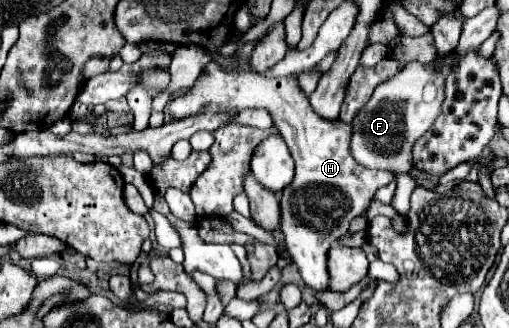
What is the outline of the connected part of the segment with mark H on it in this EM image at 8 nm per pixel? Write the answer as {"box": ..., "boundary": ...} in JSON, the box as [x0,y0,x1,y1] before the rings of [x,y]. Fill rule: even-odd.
{"box":[170,42,394,290],"boundary":[[[254,42],[244,44],[236,56],[242,66],[238,72],[226,72],[220,64],[210,62],[204,78],[194,84],[194,90],[182,98],[176,98],[170,106],[174,118],[186,118],[198,114],[204,104],[210,104],[212,110],[224,110],[226,106],[244,110],[244,108],[266,108],[272,114],[274,124],[280,128],[280,134],[296,162],[294,182],[280,194],[282,196],[282,232],[284,244],[290,258],[298,264],[304,282],[314,290],[328,290],[328,272],[326,272],[326,252],[328,248],[348,232],[350,220],[360,216],[374,192],[380,186],[386,186],[394,180],[392,172],[370,170],[360,166],[350,156],[350,124],[340,120],[324,120],[316,116],[308,104],[308,98],[298,88],[296,78],[264,78],[248,70],[244,64],[252,52]]]}

